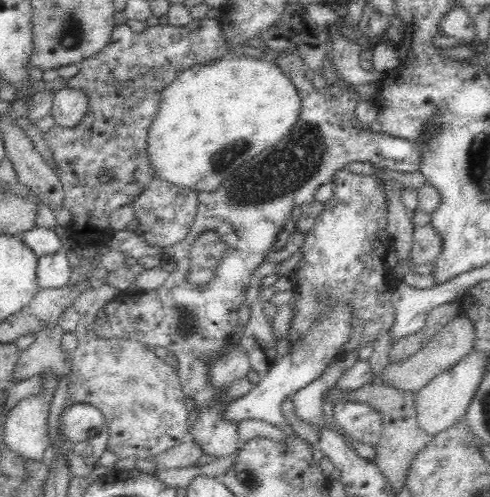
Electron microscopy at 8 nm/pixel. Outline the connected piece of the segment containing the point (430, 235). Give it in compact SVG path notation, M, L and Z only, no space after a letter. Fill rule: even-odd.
M431 224L414 226L414 244L410 250L412 265L425 265L436 261L442 252L442 239Z

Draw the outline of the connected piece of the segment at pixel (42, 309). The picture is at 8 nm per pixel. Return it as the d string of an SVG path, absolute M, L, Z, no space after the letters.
M88 279L78 286L66 285L62 288L39 288L40 291L29 303L32 313L40 319L43 326L54 326L58 318L67 310L73 307L80 292L86 292L89 288Z

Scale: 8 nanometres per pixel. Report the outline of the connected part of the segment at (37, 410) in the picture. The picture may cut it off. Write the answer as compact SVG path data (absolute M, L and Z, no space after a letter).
M41 373L38 375L41 378L42 388L38 394L34 396L26 396L24 400L20 400L7 412L5 427L3 433L3 442L8 448L18 454L25 460L35 460L40 462L50 439L48 438L47 416L49 412L50 402L53 398L55 387L60 379L54 373Z

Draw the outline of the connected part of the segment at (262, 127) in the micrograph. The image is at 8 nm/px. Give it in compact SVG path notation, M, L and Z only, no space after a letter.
M226 56L180 72L161 92L158 112L147 132L147 153L156 178L198 192L220 188L222 182L266 148L272 147L296 124L301 100L292 81L276 61L250 56Z

